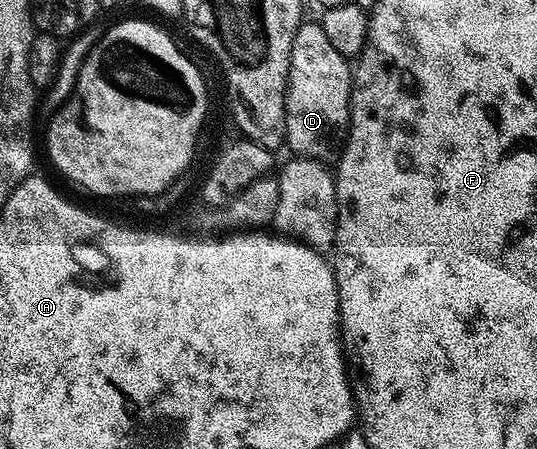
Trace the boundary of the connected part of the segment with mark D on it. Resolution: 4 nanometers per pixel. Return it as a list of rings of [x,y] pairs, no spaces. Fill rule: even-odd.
[[[304,20],[300,25],[297,35],[293,39],[293,47],[291,48],[291,66],[287,72],[287,110],[285,111],[285,145],[286,148],[292,149],[295,157],[308,157],[314,161],[331,163],[338,158],[347,139],[347,131],[351,124],[351,91],[353,88],[353,65],[348,58],[341,55],[341,51],[337,51],[337,47],[333,47],[333,43],[329,43],[328,37],[325,36],[322,24],[318,20]]]

